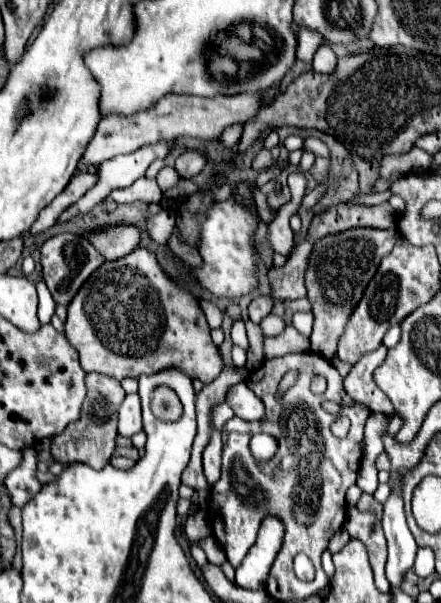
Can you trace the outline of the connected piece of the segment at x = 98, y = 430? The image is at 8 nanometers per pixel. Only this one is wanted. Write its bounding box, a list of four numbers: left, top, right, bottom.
[52,373,124,469]

